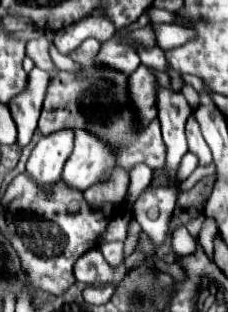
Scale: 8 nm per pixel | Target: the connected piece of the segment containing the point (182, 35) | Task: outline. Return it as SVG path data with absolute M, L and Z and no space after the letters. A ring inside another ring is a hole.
M167 23L167 25L153 25L153 33L155 33L155 43L161 49L173 49L183 45L185 41L189 41L191 37L195 37L195 33L191 29L183 29L179 25Z

